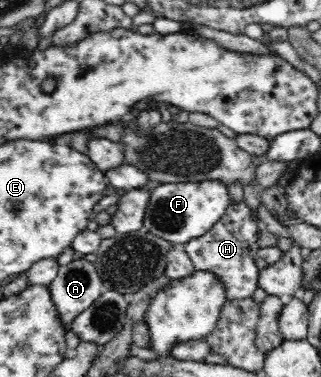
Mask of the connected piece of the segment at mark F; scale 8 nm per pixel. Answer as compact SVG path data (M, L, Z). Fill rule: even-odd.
M203 180L194 184L189 184L188 182L177 182L177 184L163 183L153 189L153 194L151 194L149 204L147 204L147 210L141 219L141 225L151 234L184 246L187 242L191 242L193 238L203 236L205 232L209 232L210 228L213 228L215 223L219 222L225 209L230 204L227 191L228 188L222 182L217 182L216 180Z

